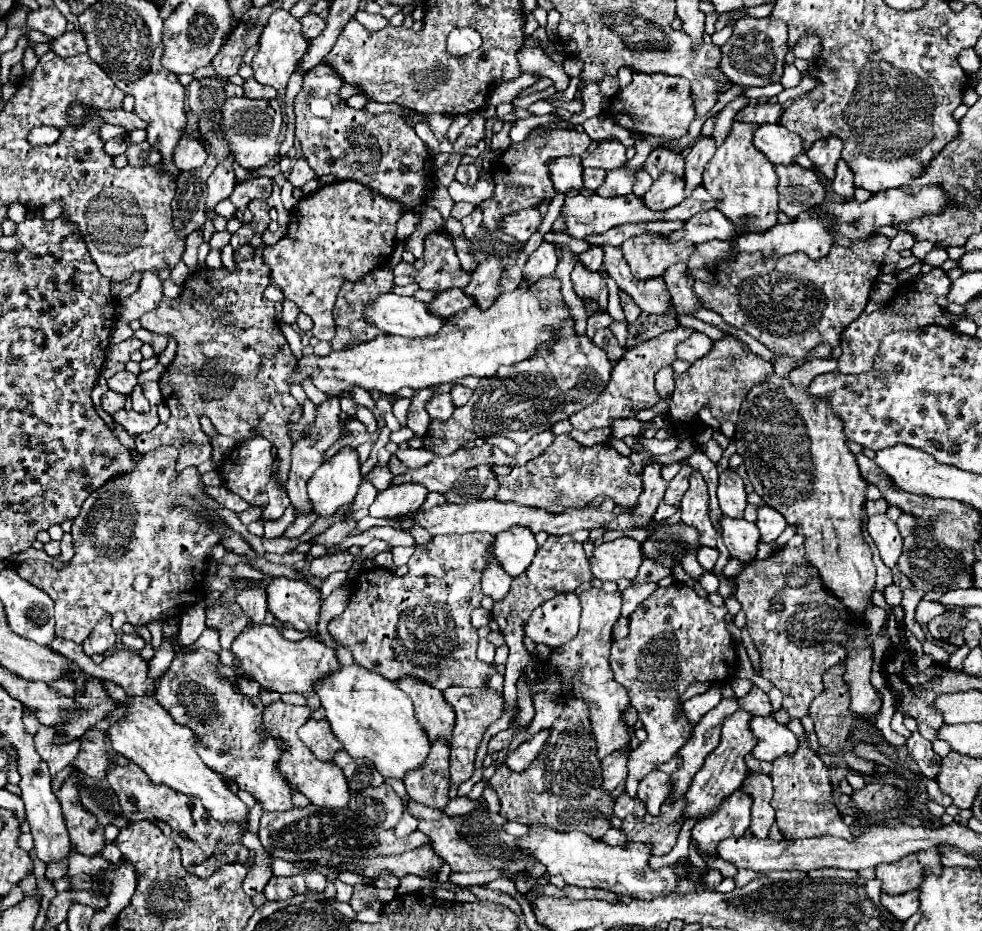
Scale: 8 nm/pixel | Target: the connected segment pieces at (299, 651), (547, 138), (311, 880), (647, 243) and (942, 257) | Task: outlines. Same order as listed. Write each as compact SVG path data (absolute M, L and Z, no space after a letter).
M261 624L261 626L247 626L231 644L231 650L235 652L237 660L245 674L249 674L253 680L261 684L265 690L275 692L297 692L303 696L315 696L315 682L323 680L327 674L333 674L339 670L339 660L333 648L325 646L323 642L315 640L313 636L307 636L299 642L285 640L277 628Z
M561 118L555 120L555 124L559 124L563 128L543 130L543 132L533 130L525 138L525 142L511 144L499 156L499 160L495 164L495 172L493 172L493 182L495 182L493 196L479 204L479 208L483 212L483 228L487 232L501 232L499 222L503 222L503 218L507 218L507 214L513 214L515 210L525 210L525 208L537 208L543 200L553 198L555 190L551 186L551 174L547 170L547 164L561 156L583 154L589 148L591 138L585 132L577 132L573 124L569 124L567 120L561 120Z
M311 873L306 876L306 887L308 890L323 893L326 888L326 878L320 873Z
M647 232L643 236L635 236L623 242L623 256L637 280L647 280L661 276L669 266L677 262L687 262L691 258L691 250L695 250L693 242L667 242L663 234Z
M935 248L935 250L931 250L927 256L925 256L925 264L931 264L933 268L937 268L937 266L943 266L943 262L947 260L947 252L943 250L943 248Z

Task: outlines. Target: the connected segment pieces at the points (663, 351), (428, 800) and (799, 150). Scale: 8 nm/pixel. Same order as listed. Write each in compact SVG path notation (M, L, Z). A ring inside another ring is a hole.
M677 326L671 332L665 332L665 334L657 336L657 338L651 338L647 342L641 342L641 344L633 346L633 348L627 348L625 356L613 366L613 374L611 374L611 380L607 384L607 390L599 396L599 400L593 406L587 406L585 410L573 414L569 418L569 422L577 430L589 432L589 430L595 430L595 428L611 426L619 418L635 418L637 412L655 406L661 400L661 396L659 396L659 392L655 388L655 374L661 368L671 366L677 360L679 342L687 340L693 332L695 332L693 328Z
M441 740L433 742L431 754L421 770L405 776L407 794L415 802L443 810L449 804L449 746Z
M781 124L759 126L759 130L755 130L753 142L773 164L791 166L795 164L797 156L805 154L803 140Z

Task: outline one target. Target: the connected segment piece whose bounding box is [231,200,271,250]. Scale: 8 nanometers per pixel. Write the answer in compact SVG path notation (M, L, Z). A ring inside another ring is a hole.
M253 200L253 202L249 204L249 210L251 210L251 214L253 214L253 220L251 220L251 222L245 222L245 224L233 234L233 238L231 238L233 250L239 250L241 246L249 244L249 240L251 240L253 236L261 236L261 234L267 230L269 222L271 222L271 218L269 218L269 206L267 206L267 204Z

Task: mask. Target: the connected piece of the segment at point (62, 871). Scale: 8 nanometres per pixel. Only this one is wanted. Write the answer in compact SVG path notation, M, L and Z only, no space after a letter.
M64 859L60 862L49 863L45 872L45 877L48 880L55 881L62 878L68 871L68 860Z

